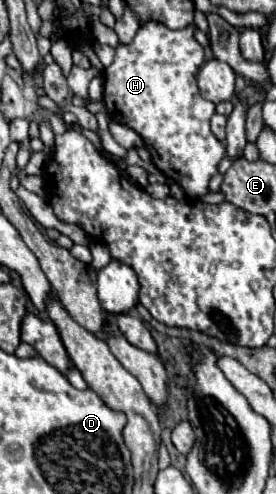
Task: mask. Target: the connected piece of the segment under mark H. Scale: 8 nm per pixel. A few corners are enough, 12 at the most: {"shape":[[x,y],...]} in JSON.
{"shape":[[146,20],[102,102],[188,196],[226,156],[198,92],[196,24]]}

